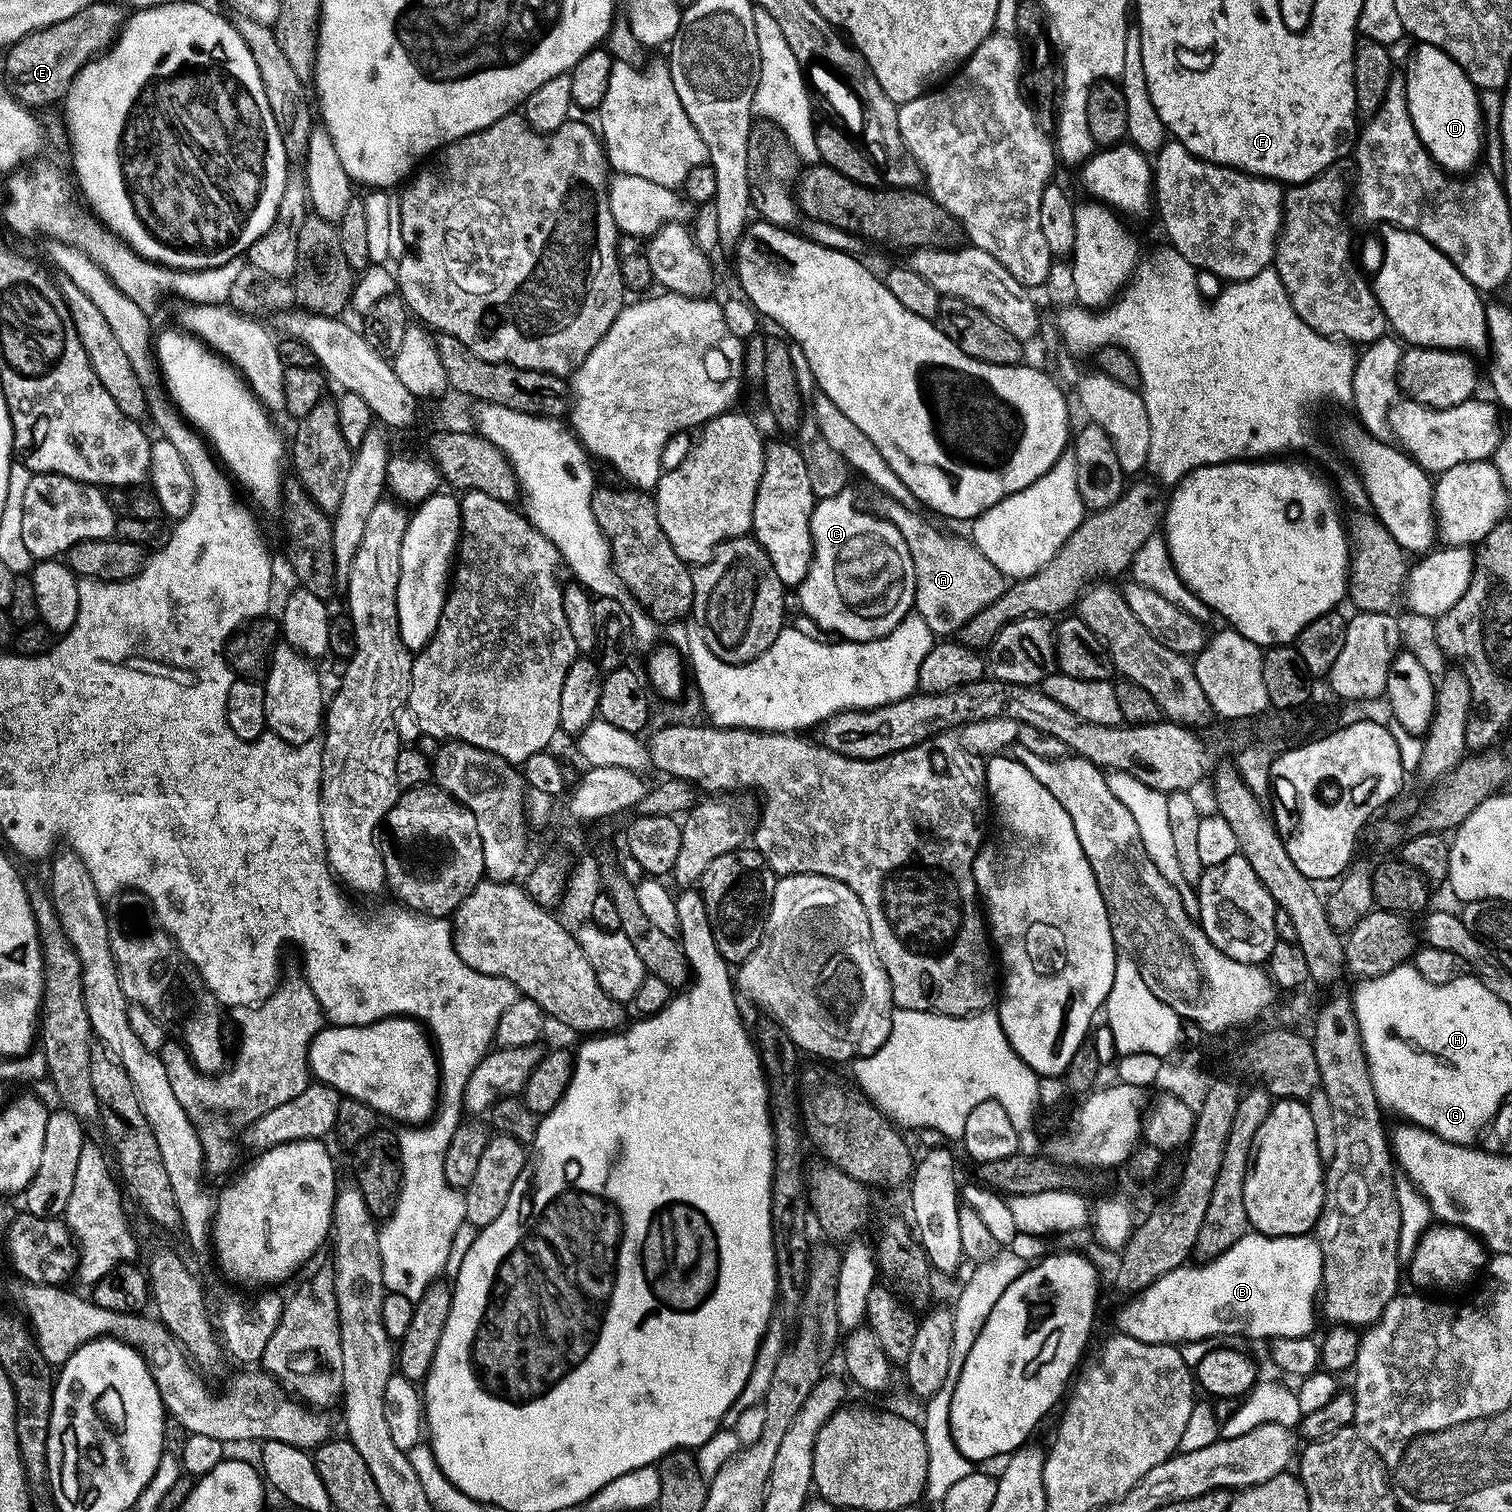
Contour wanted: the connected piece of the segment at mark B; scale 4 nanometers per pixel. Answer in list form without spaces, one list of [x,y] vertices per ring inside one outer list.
[[[1255,1230],[1249,1231],[1247,1236],[1243,1236],[1234,1246],[1227,1248],[1222,1255],[1214,1259],[1201,1263],[1201,1268],[1188,1268],[1181,1266],[1163,1272],[1156,1281],[1150,1286],[1146,1286],[1140,1292],[1131,1297],[1129,1304],[1124,1304],[1116,1312],[1115,1331],[1122,1336],[1138,1338],[1138,1342],[1147,1344],[1167,1344],[1169,1342],[1183,1342],[1186,1340],[1213,1339],[1218,1336],[1228,1336],[1231,1332],[1241,1332],[1244,1336],[1253,1336],[1256,1340],[1267,1341],[1276,1336],[1305,1336],[1307,1337],[1312,1331],[1312,1323],[1318,1320],[1318,1297],[1322,1292],[1324,1282],[1324,1255],[1320,1249],[1320,1244],[1311,1236],[1264,1236]]]

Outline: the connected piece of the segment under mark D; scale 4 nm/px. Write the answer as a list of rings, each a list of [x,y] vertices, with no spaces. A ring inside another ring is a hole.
[[[1417,43],[1415,47],[1416,49],[1413,50],[1412,57],[1408,60],[1408,65],[1402,69],[1404,89],[1406,90],[1406,106],[1410,114],[1410,122],[1414,122],[1414,130],[1418,134],[1420,141],[1426,146],[1426,150],[1432,155],[1432,160],[1440,165],[1445,172],[1449,174],[1471,173],[1477,167],[1476,159],[1480,156],[1480,100],[1476,97],[1478,89],[1476,85],[1470,82],[1470,78],[1462,70],[1462,66],[1458,66],[1458,62],[1454,62],[1454,58],[1450,58],[1450,54],[1446,54],[1438,46],[1430,46],[1429,44]]]

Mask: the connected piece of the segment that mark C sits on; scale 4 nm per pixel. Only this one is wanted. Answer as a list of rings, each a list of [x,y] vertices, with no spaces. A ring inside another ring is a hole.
[[[845,490],[845,491],[844,491],[844,492],[842,492],[842,493],[840,493],[840,494],[838,494],[838,495],[837,495],[837,496],[836,496],[836,497],[826,497],[826,498],[824,498],[824,499],[817,499],[817,501],[816,501],[816,503],[815,503],[815,504],[813,504],[813,506],[812,506],[812,517],[811,517],[811,518],[810,518],[810,526],[809,526],[809,527],[808,527],[808,531],[809,531],[809,532],[811,532],[811,534],[812,534],[812,565],[810,565],[810,566],[809,566],[809,568],[808,568],[808,573],[807,573],[807,574],[806,574],[806,578],[805,578],[805,579],[804,579],[804,580],[802,580],[802,581],[800,581],[800,583],[799,583],[799,585],[798,585],[798,591],[800,591],[800,609],[799,609],[799,611],[800,611],[800,612],[801,612],[801,613],[803,613],[803,615],[806,615],[806,616],[809,616],[809,617],[810,617],[810,619],[813,619],[813,620],[814,620],[814,622],[816,622],[816,623],[817,623],[817,624],[818,624],[818,626],[819,626],[819,627],[820,627],[820,628],[821,628],[821,629],[822,629],[822,630],[823,630],[823,631],[824,631],[824,632],[826,632],[826,633],[827,633],[827,634],[831,634],[831,635],[832,635],[832,636],[833,636],[833,637],[836,637],[836,638],[839,638],[839,639],[840,639],[840,640],[841,640],[841,641],[844,641],[844,642],[863,642],[863,641],[865,641],[865,640],[877,640],[877,639],[878,639],[878,638],[882,638],[882,637],[883,637],[883,636],[885,636],[885,635],[886,635],[886,634],[890,634],[890,630],[894,630],[894,626],[898,626],[898,622],[902,622],[902,621],[903,621],[903,620],[904,620],[904,617],[905,617],[905,616],[907,616],[907,615],[909,615],[909,613],[911,613],[911,612],[912,612],[912,611],[913,611],[913,608],[914,608],[914,605],[915,605],[915,603],[916,603],[916,579],[915,579],[915,578],[914,578],[914,562],[913,562],[913,561],[912,561],[912,559],[911,559],[911,558],[910,558],[910,550],[909,550],[909,549],[908,549],[908,547],[907,547],[907,546],[906,546],[906,538],[902,538],[902,534],[898,534],[898,526],[894,526],[894,525],[893,525],[893,524],[891,524],[891,523],[890,523],[890,521],[888,521],[888,520],[881,520],[881,519],[880,519],[880,517],[879,517],[879,516],[877,516],[877,515],[875,515],[875,514],[873,514],[873,513],[872,513],[872,512],[871,512],[871,511],[868,511],[868,512],[869,512],[869,513],[868,513],[868,512],[863,512],[863,510],[862,510],[862,509],[860,509],[860,508],[856,508],[856,504],[855,504],[855,500],[856,500],[856,496],[855,496],[855,494],[854,494],[854,493],[852,493],[852,490]],[[840,560],[841,560],[841,562],[842,562],[842,563],[844,563],[844,564],[848,564],[848,572],[849,572],[849,574],[850,574],[850,575],[852,575],[852,576],[856,576],[856,575],[857,575],[857,576],[856,576],[856,580],[857,580],[857,581],[856,581],[856,580],[852,580],[852,581],[850,581],[850,582],[849,582],[849,584],[848,584],[848,585],[846,585],[846,586],[845,586],[845,588],[843,588],[843,586],[842,586],[842,585],[840,585]],[[860,568],[869,568],[869,572],[868,572],[868,576],[869,576],[869,578],[870,578],[870,579],[872,579],[872,580],[876,580],[876,579],[880,579],[880,580],[888,580],[888,579],[890,579],[890,578],[891,578],[891,576],[892,576],[892,592],[887,592],[887,590],[886,590],[886,589],[884,589],[884,588],[880,588],[880,589],[878,589],[878,590],[877,590],[877,592],[876,592],[876,588],[875,588],[875,586],[874,586],[874,585],[872,585],[872,584],[867,584],[867,580],[868,580],[868,576],[867,576],[867,574],[866,574],[866,573],[864,573],[864,572],[860,572]]]

